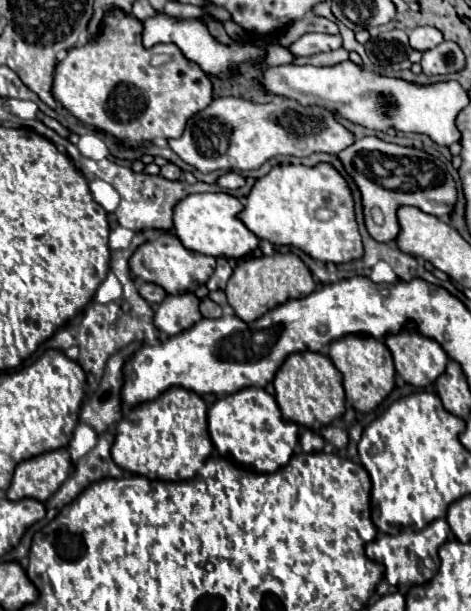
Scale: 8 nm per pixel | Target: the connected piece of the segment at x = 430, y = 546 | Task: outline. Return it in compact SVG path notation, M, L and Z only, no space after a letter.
M434 519L424 529L412 531L412 533L398 533L398 535L380 533L374 541L366 545L366 555L374 561L380 561L386 567L384 573L390 585L406 585L406 587L424 585L438 573L438 567L440 567L438 549L448 539L448 533L450 533L450 527L446 519Z

